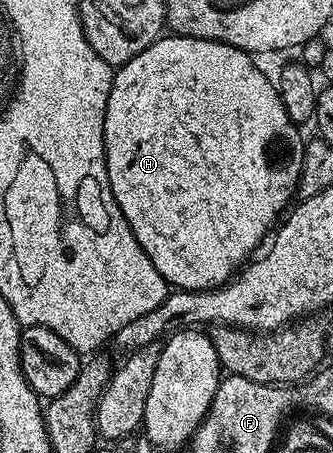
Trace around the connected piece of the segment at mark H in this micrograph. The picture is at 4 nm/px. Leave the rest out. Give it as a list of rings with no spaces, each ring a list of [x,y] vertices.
[[[170,33],[157,38],[154,43],[114,72],[104,121],[106,168],[110,188],[116,205],[124,213],[136,241],[140,241],[144,253],[148,253],[152,265],[156,265],[156,269],[171,288],[179,291],[210,291],[214,287],[222,287],[235,278],[243,264],[255,254],[253,251],[258,246],[259,248],[263,246],[262,238],[266,234],[269,236],[275,230],[276,224],[291,206],[290,198],[292,200],[295,198],[298,189],[306,143],[298,132],[301,131],[299,124],[294,123],[292,117],[288,117],[284,101],[280,101],[275,80],[271,76],[269,79],[254,64],[254,59],[255,56],[251,52],[241,51],[227,43]]]

